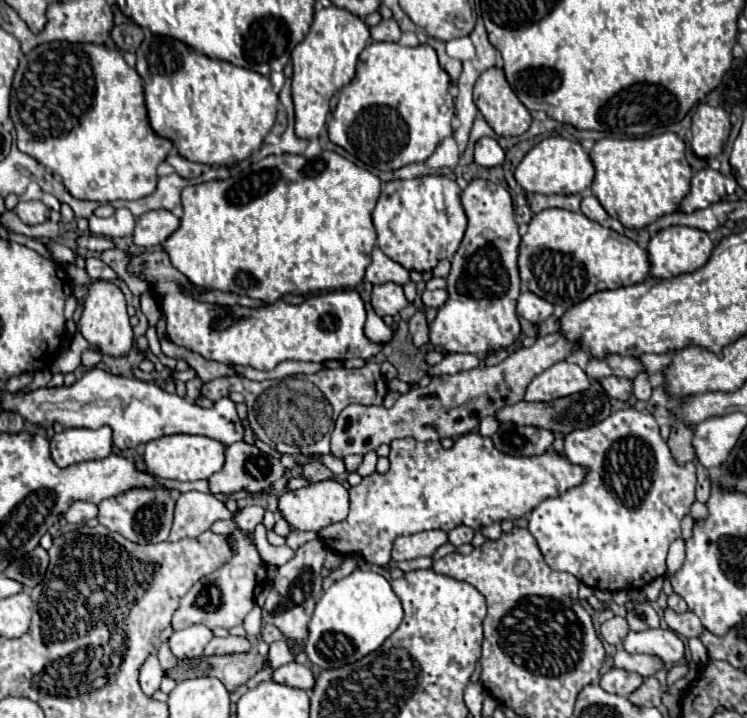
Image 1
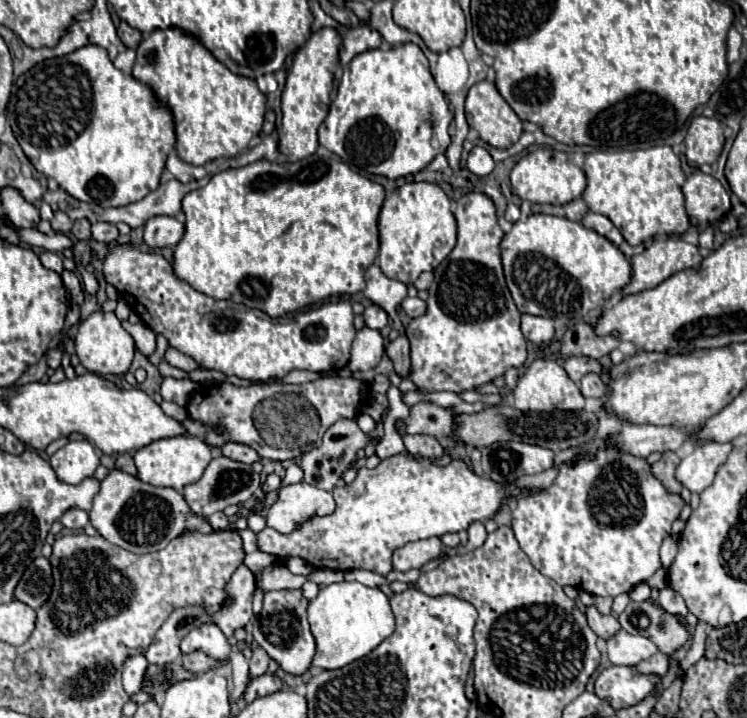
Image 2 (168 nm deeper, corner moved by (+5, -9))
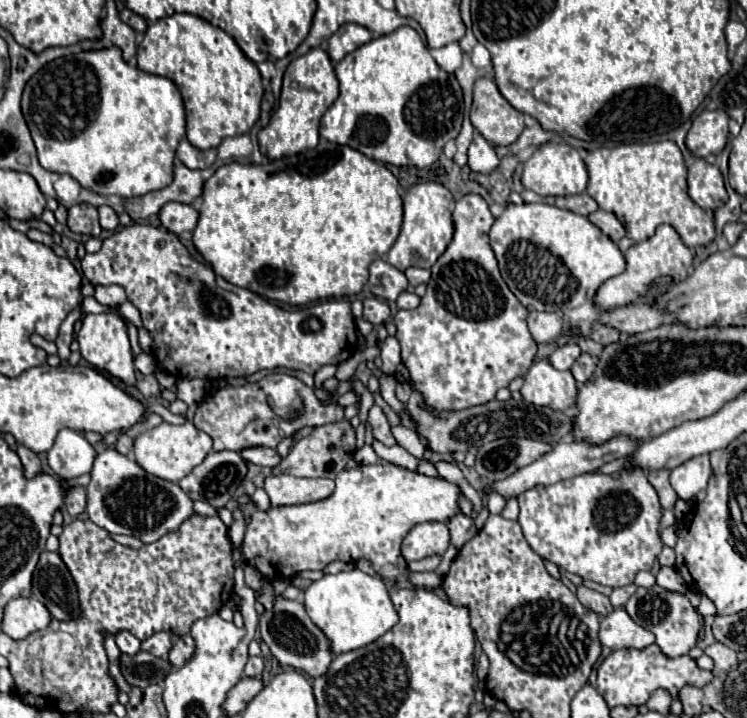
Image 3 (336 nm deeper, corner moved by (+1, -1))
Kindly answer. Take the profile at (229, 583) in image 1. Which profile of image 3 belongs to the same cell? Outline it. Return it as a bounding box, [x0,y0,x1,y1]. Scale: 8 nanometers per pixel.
[142,631,174,657]

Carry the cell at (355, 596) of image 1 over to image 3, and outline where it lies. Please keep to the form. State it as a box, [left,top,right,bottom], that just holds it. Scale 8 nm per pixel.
[304,569,398,655]

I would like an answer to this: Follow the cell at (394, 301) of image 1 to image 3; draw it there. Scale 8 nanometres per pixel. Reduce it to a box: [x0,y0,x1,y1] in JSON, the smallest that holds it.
[364,297,390,325]

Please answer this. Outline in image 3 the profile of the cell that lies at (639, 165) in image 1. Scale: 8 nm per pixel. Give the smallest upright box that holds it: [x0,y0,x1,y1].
[584,141,714,249]

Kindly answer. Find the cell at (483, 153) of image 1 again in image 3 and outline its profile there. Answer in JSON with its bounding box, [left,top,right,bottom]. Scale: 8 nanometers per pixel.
[468,135,498,173]

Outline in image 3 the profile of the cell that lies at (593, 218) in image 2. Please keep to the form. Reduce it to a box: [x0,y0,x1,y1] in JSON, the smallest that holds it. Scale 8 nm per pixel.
[588,209,626,243]

